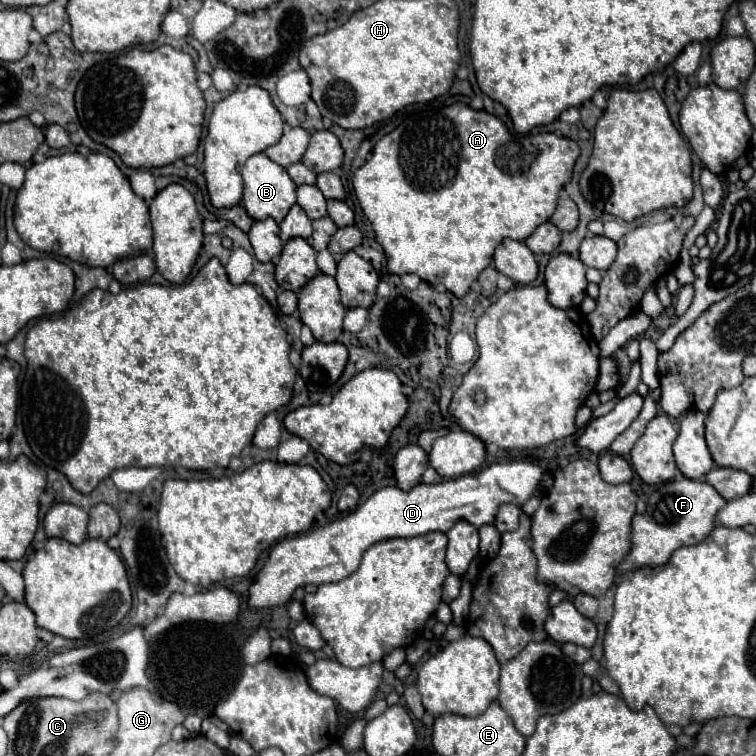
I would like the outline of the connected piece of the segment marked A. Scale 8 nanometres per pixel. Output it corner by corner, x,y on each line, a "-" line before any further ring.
455,103
445,109
425,111
423,121
407,119
381,137
371,159
355,171
353,189
363,213
375,229
377,243
387,255
389,273
417,273
425,283
441,283
455,297
463,297
479,273
491,263
495,247
505,237
525,241
541,223
549,221
559,191
573,175
577,157
577,143
567,137
557,137
555,133
527,135
523,151
523,145
519,149
519,141
507,131
501,119
487,111
475,111
465,103

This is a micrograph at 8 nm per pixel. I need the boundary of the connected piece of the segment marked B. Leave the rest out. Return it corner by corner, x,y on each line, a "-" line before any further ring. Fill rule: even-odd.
257,153
247,159
247,163
243,165
243,183
245,183
243,205
249,213
249,217
253,217
253,219
273,217
277,223
281,223
295,203
297,185
291,181
289,173
281,165
271,161
265,153

